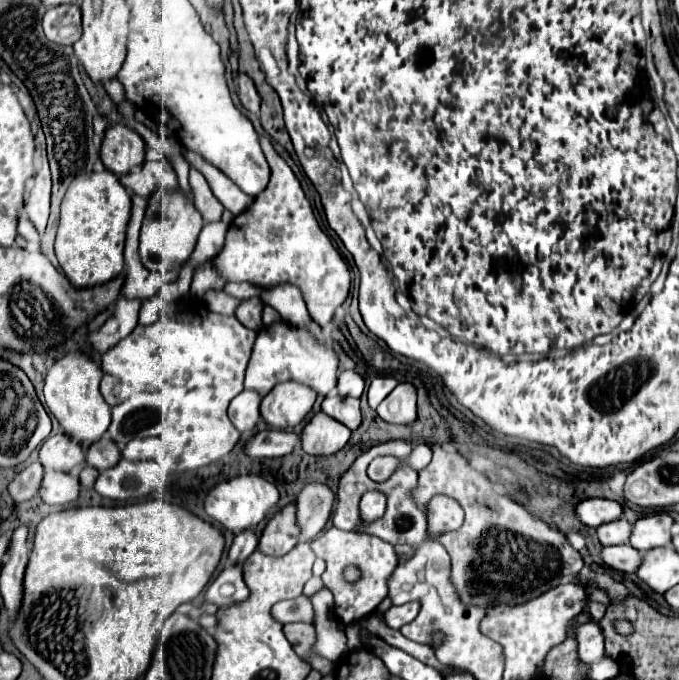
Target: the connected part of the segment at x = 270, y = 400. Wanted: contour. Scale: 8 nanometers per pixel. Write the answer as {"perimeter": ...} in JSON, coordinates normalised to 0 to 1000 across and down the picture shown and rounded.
{"perimeter":[[[414,563],[384,590],[384,613],[402,631],[440,625],[461,601],[467,578],[443,563]]]}

